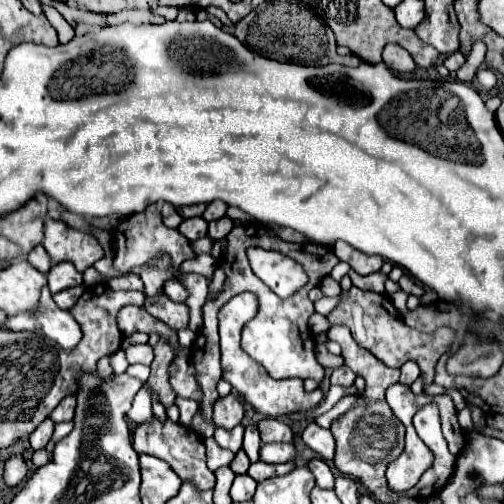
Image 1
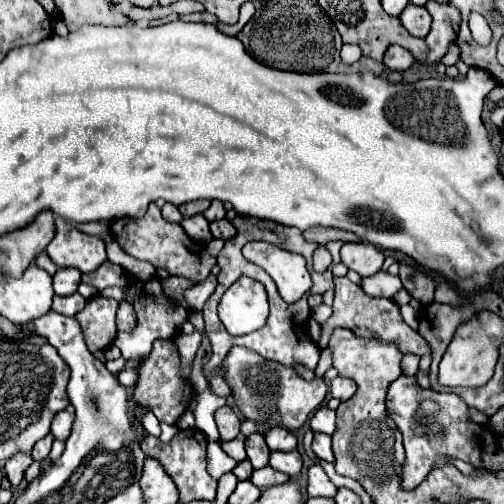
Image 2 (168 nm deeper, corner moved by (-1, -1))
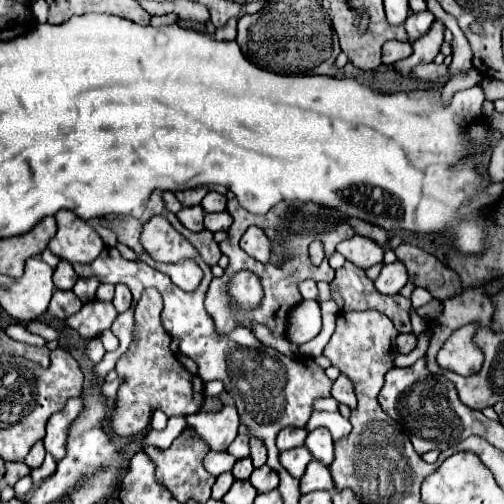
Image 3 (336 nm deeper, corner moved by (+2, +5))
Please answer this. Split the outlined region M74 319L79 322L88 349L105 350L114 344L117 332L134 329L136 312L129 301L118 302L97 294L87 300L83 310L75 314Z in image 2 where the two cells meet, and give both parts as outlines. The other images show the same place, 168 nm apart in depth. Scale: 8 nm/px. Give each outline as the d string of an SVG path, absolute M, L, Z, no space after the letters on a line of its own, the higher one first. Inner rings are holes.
M97 294L91 297L83 310L74 315L79 322L85 343L91 351L105 350L114 344L117 337L116 312L119 302Z
M123 300L119 302L116 312L116 327L118 332L127 332L134 329L136 325L135 308L131 306L129 301Z

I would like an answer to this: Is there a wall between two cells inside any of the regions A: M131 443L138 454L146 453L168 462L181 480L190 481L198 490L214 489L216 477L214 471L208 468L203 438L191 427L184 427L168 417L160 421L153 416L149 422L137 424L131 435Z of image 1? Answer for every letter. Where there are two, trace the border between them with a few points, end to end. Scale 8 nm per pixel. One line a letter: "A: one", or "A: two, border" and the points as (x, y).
A: one

